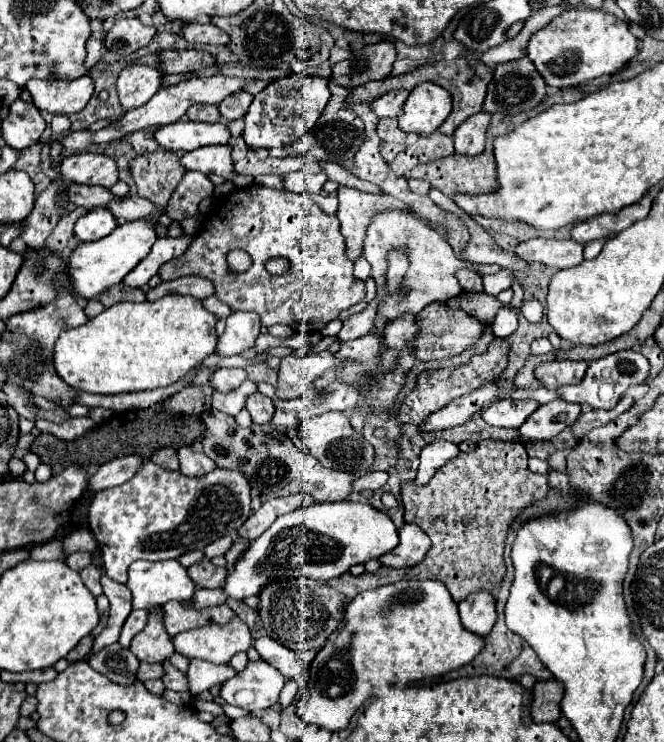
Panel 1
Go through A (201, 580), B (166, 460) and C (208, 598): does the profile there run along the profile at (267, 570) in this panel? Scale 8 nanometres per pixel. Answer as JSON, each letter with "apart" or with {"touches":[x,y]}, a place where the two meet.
{"A":{"touches":[225,580]},"B":"apart","C":{"touches":[225,594]}}

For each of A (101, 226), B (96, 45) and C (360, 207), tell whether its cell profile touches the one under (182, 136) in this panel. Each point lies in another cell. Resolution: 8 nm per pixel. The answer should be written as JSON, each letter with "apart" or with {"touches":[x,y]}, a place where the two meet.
{"A":"apart","B":"apart","C":"apart"}

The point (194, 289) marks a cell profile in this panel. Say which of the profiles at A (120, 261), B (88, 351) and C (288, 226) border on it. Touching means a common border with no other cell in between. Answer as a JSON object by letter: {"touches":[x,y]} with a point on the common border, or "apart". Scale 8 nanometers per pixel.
{"A":"apart","B":{"touches":[177,294]},"C":{"touches":[194,275]}}

